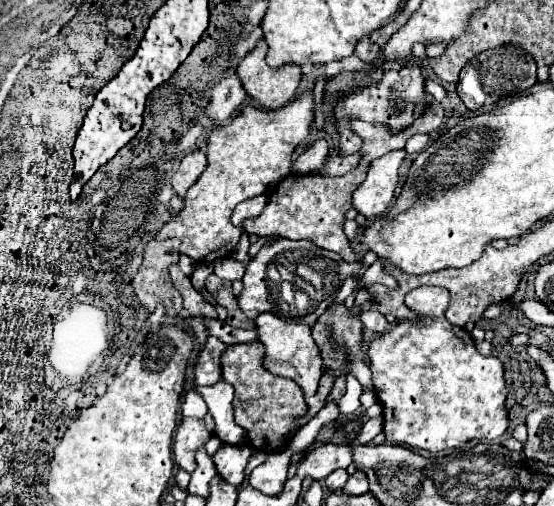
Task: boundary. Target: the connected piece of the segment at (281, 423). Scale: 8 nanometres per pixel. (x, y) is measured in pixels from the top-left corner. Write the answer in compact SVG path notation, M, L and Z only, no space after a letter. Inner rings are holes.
M257 341L229 345L221 355L221 375L223 381L235 389L235 423L245 429L249 445L257 451L273 453L283 449L301 429L301 423L297 419L307 415L307 405L303 403L303 391L297 387L297 383L291 379L279 379L277 375L265 371L261 365L263 353L265 349Z

